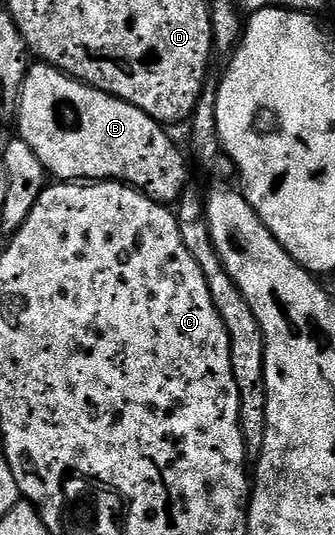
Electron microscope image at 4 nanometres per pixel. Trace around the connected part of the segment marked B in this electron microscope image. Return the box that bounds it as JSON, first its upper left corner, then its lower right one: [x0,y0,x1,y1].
[19,63,189,203]

